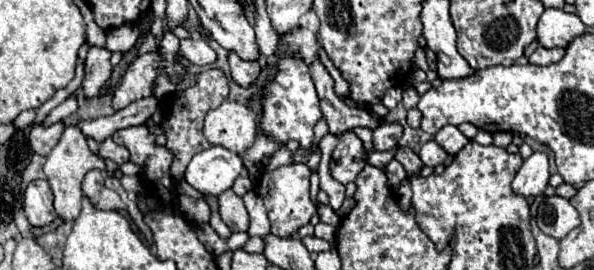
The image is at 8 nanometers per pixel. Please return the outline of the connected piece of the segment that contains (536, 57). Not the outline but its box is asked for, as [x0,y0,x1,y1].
[528,46,564,66]

